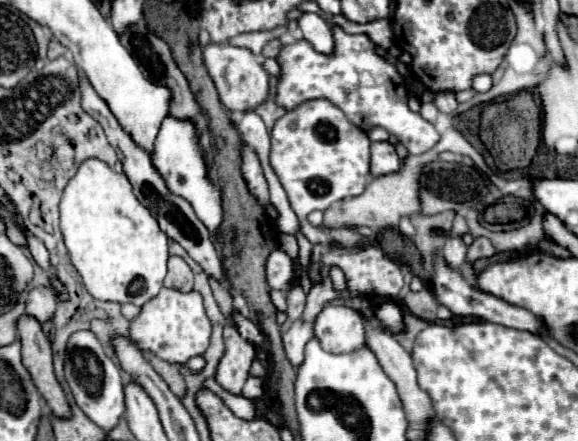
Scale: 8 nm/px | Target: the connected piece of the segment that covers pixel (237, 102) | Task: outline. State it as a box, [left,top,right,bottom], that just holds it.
[202,44,268,114]

